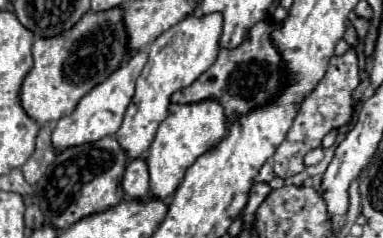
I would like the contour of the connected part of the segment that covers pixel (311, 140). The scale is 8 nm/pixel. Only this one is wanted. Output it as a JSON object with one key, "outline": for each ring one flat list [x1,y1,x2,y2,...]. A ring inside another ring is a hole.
{"outline":[[349,45,345,55,331,57,329,67,327,67,323,79,301,101,299,111,295,115,295,121,293,121,285,141,277,147,275,155,265,161,265,165,261,167,259,175,255,177,255,181,269,183,275,177,287,179,287,177,293,177,293,175,301,173,305,169,305,165,303,165,305,153,315,149,315,147,321,147,323,137,331,129,337,129,337,127,343,127,343,125,351,123,351,117,353,117,353,91,359,87,359,83,361,81,359,81,359,69,357,69,357,53,355,53,355,47]]}

